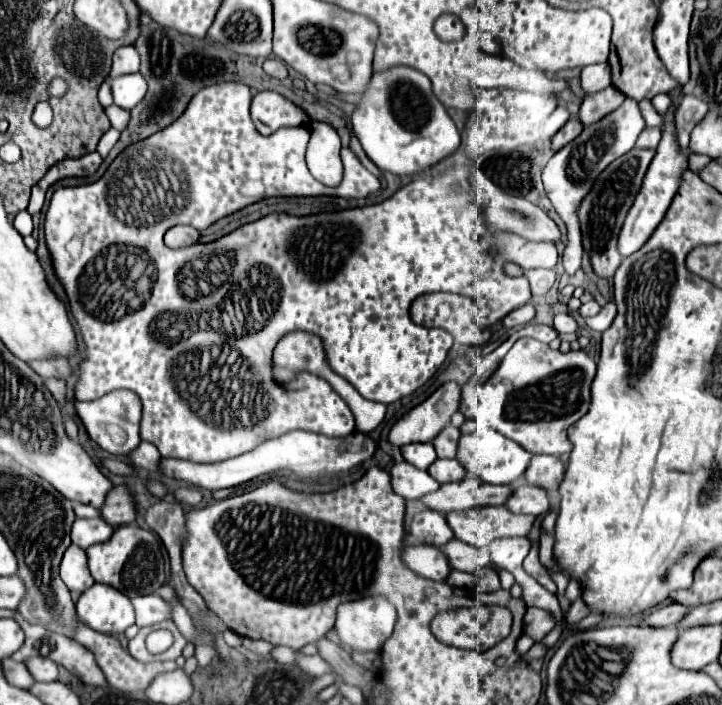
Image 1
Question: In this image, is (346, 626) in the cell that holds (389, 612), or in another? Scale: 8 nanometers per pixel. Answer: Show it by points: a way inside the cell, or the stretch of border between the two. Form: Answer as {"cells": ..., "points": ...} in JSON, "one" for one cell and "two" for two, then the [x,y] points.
{"cells":"one","points":[[367,619]]}

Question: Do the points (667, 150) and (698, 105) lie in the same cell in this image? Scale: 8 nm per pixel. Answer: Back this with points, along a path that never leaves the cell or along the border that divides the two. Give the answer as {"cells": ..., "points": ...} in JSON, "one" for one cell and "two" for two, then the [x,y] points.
{"cells":"two","points":[[676,102],[676,108],[674,111],[676,143],[680,146],[680,151],[685,152]]}

